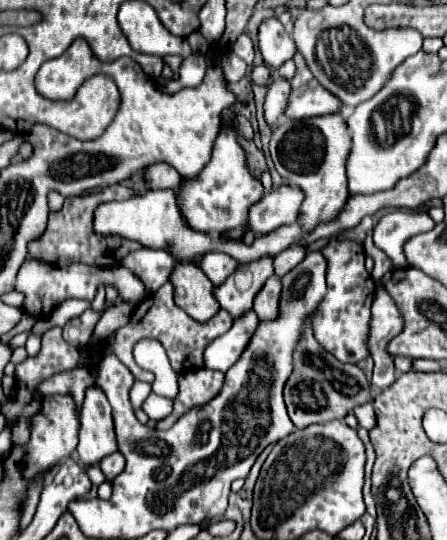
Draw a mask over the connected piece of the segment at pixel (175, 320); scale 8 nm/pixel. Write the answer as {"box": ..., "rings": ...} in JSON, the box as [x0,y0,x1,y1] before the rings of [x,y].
{"box":[113,282,233,383],"rings":[[[166,282],[153,294],[147,296],[147,300],[143,300],[145,306],[137,306],[135,312],[131,314],[131,320],[127,322],[127,326],[119,328],[115,334],[115,344],[113,344],[113,352],[117,354],[117,358],[127,366],[135,379],[152,383],[154,380],[153,373],[144,371],[133,360],[133,346],[141,340],[141,338],[155,338],[163,344],[163,348],[167,350],[167,356],[171,360],[171,366],[177,372],[185,372],[185,370],[193,370],[193,368],[201,368],[203,362],[203,350],[205,346],[215,340],[217,336],[225,334],[231,324],[233,318],[227,311],[220,309],[218,314],[211,318],[211,322],[195,322],[189,318],[189,314],[185,314],[181,308],[175,306],[173,302],[173,286],[170,282]]]}

